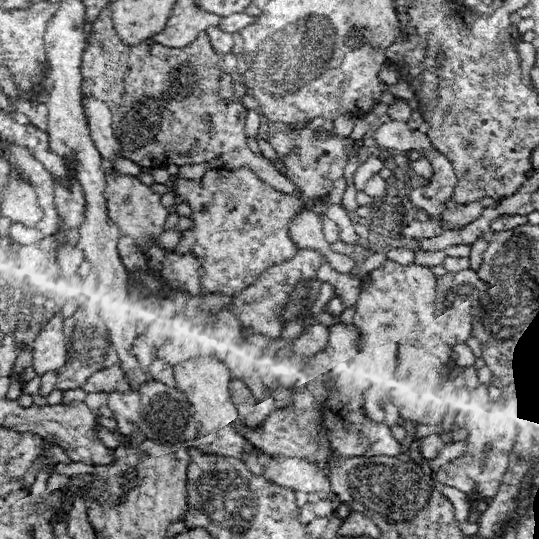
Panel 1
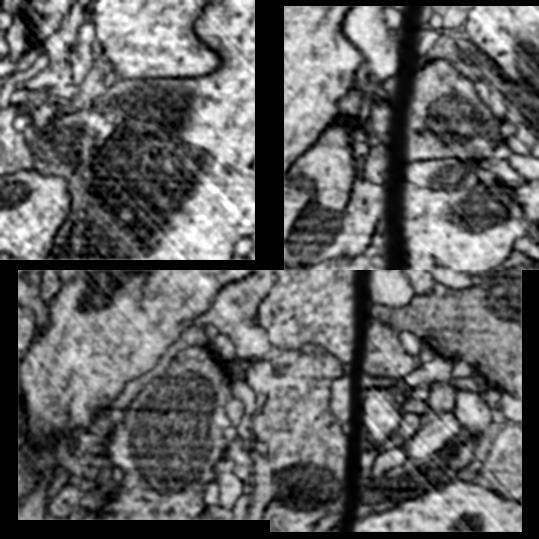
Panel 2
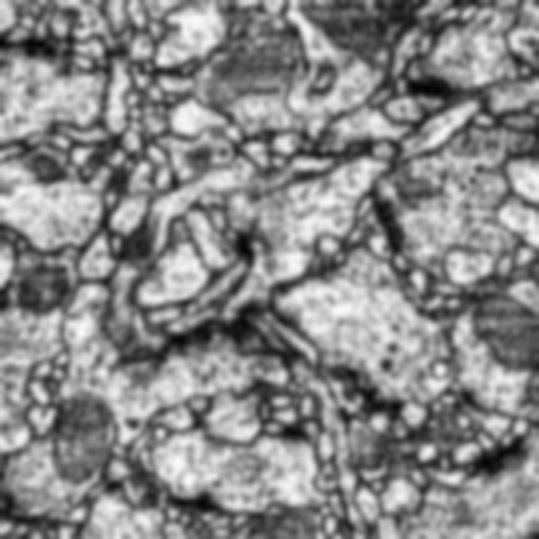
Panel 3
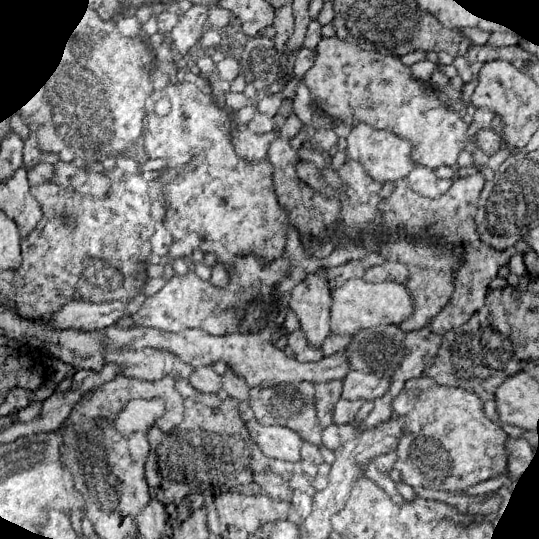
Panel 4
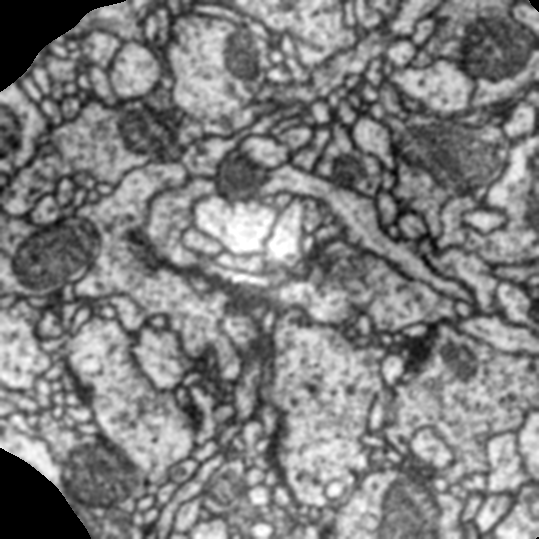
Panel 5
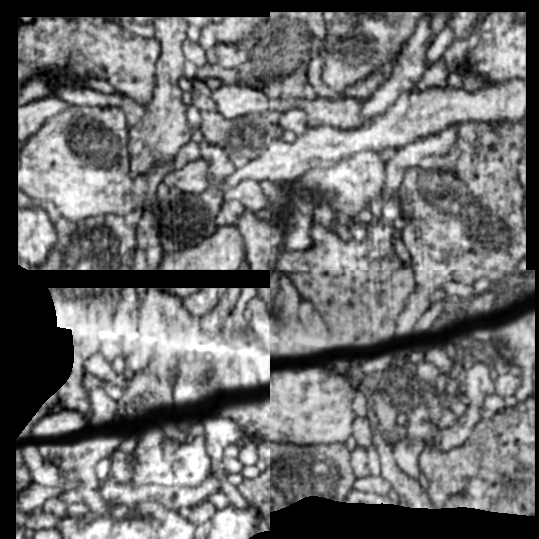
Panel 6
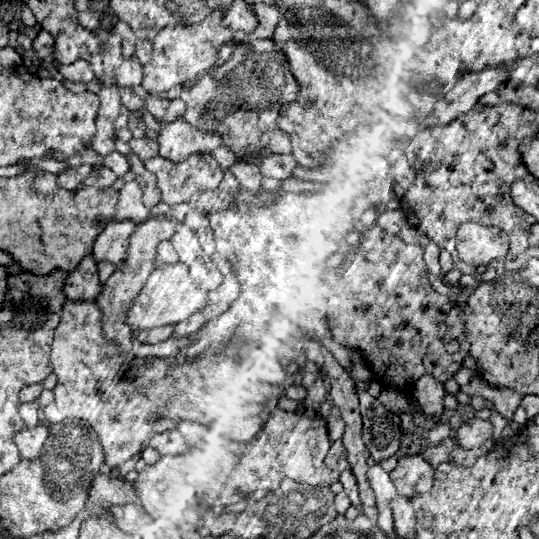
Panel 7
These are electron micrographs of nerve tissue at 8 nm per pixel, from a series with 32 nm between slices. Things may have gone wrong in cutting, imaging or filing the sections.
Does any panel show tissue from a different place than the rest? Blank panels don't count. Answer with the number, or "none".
2

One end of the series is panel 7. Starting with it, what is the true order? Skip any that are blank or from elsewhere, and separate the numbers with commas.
7, 3, 5, 4, 1, 6

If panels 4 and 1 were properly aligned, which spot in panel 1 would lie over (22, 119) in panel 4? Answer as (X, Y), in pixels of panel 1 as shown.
(268, 3)

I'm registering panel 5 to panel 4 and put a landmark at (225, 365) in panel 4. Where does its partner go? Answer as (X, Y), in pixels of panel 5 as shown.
(386, 228)

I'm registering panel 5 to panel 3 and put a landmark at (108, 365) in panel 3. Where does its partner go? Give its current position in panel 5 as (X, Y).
(130, 229)

